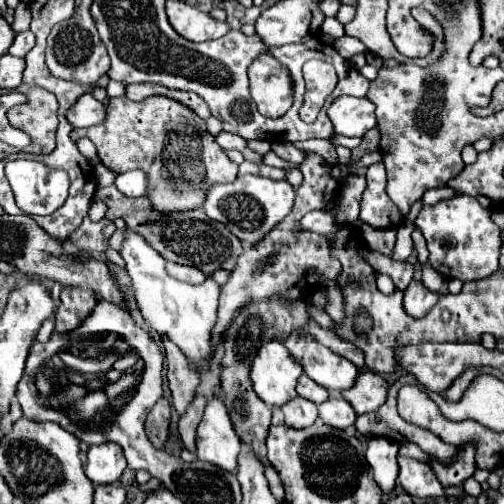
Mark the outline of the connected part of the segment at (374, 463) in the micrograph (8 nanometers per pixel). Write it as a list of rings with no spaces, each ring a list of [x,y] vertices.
[[[375,436],[369,440],[365,458],[367,458],[371,474],[383,494],[389,494],[395,488],[395,480],[397,480],[397,472],[399,472],[397,452],[399,452],[399,444],[389,438]]]

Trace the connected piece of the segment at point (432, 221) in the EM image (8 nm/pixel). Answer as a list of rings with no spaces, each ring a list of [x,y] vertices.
[[[461,194],[459,198],[441,200],[433,206],[423,206],[415,224],[421,228],[427,248],[429,262],[445,278],[459,278],[461,282],[473,282],[491,276],[499,268],[501,230],[491,220],[491,212],[485,210],[477,198]]]

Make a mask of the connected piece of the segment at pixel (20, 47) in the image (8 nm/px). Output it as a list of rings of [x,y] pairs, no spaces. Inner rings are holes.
[[[27,30],[27,32],[19,32],[19,34],[15,36],[11,48],[9,48],[9,54],[11,54],[11,56],[21,56],[21,58],[23,58],[23,56],[31,50],[31,46],[35,46],[33,32],[31,32],[31,30]]]

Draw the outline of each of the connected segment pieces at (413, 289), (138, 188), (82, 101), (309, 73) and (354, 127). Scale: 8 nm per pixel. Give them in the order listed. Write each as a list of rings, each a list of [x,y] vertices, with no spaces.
[[[413,280],[407,290],[405,290],[405,298],[403,298],[403,304],[405,304],[405,312],[413,318],[421,318],[425,316],[439,300],[439,294],[437,292],[431,292],[427,290],[421,282]]]
[[[129,170],[129,172],[117,174],[115,186],[125,196],[145,196],[149,188],[149,178],[143,170]]]
[[[83,94],[69,110],[67,120],[73,128],[89,128],[101,124],[105,118],[105,106],[91,94]]]
[[[309,60],[303,66],[303,76],[307,82],[307,94],[305,94],[303,108],[299,110],[299,116],[307,122],[315,122],[327,96],[337,86],[337,74],[335,74],[335,68],[327,62]]]
[[[339,96],[327,114],[335,126],[335,134],[341,136],[363,136],[375,128],[375,106],[369,98]]]

